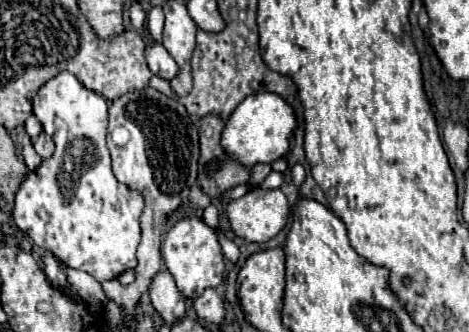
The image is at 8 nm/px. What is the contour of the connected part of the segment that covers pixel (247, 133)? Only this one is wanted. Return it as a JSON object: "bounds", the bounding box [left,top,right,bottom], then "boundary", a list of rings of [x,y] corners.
{"bounds":[221,93,297,167],"boundary":[[[255,93],[249,95],[237,109],[229,115],[225,129],[221,131],[221,147],[229,157],[245,167],[255,163],[273,163],[289,151],[289,137],[293,135],[297,121],[293,109],[277,93]]]}

